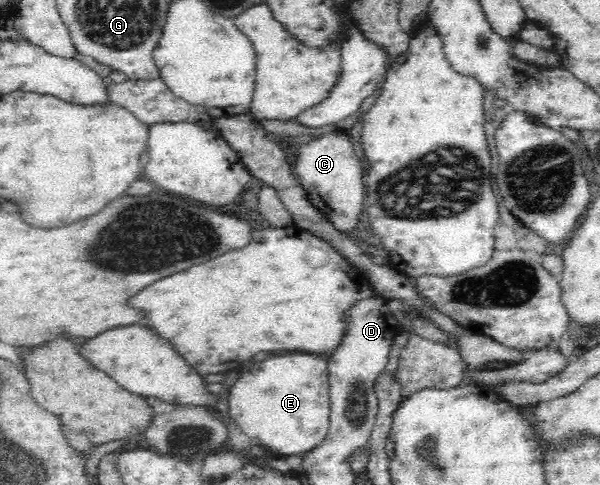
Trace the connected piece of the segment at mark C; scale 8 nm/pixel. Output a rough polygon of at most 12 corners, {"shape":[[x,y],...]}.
{"shape":[[350,133],[299,147],[292,173],[311,205],[350,235],[364,209]]}

